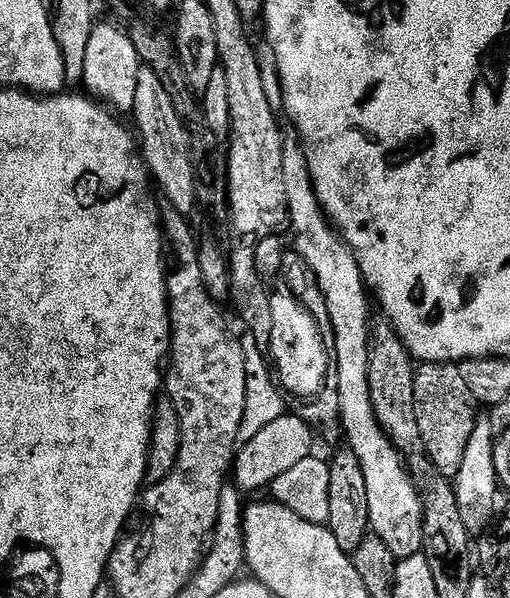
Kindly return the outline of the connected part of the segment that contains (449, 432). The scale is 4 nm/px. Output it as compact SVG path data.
M422 363L413 373L415 390L415 422L419 422L419 434L423 438L429 461L439 474L455 478L463 458L467 454L467 442L471 442L471 430L479 415L477 399L471 394L457 364Z

